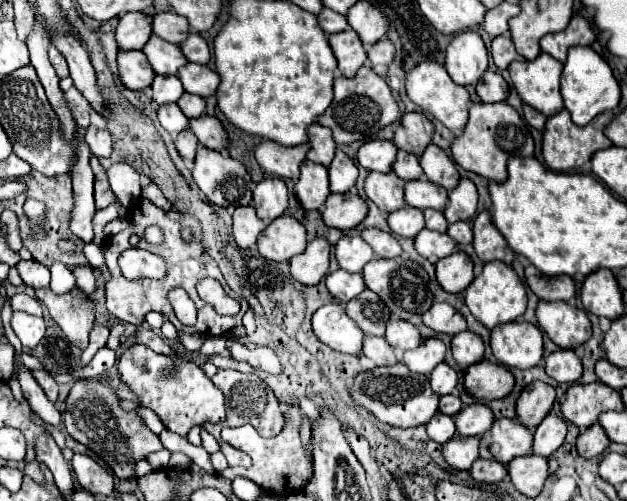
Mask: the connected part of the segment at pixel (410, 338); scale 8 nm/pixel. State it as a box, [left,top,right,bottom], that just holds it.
[386,320,422,352]

